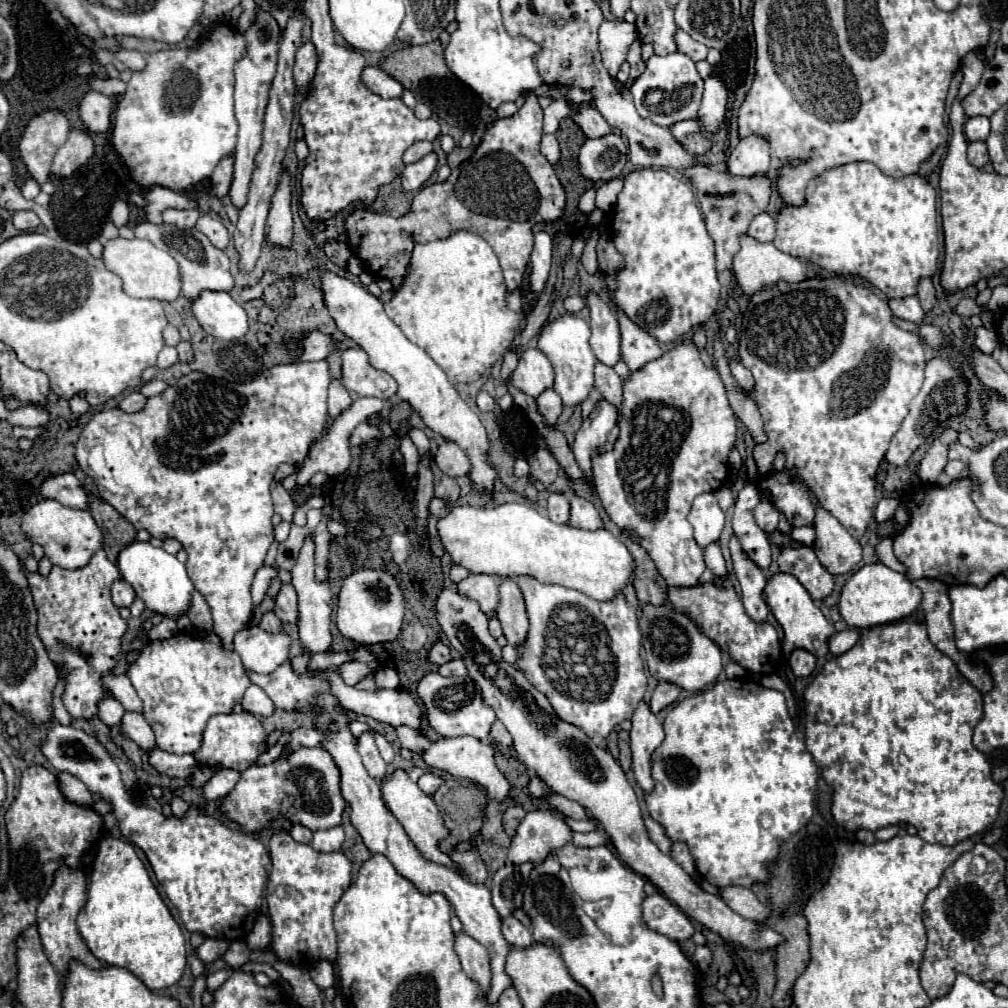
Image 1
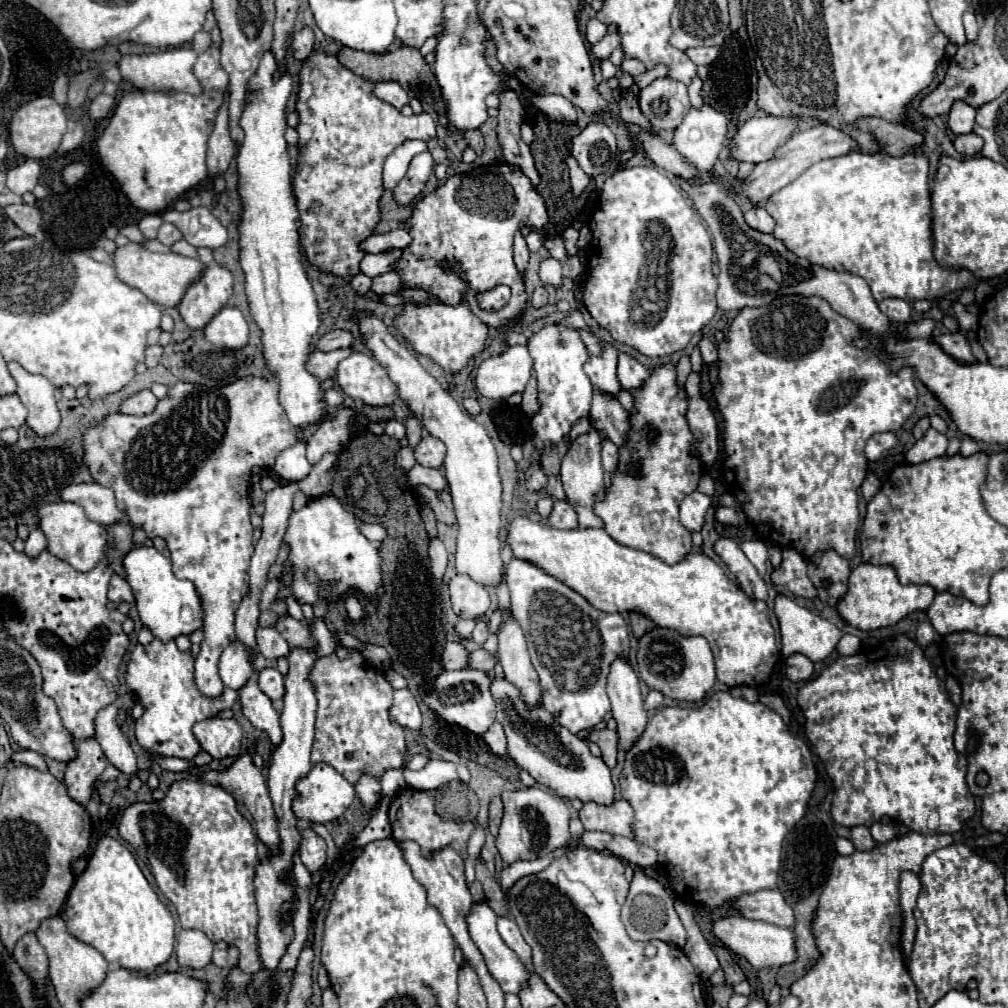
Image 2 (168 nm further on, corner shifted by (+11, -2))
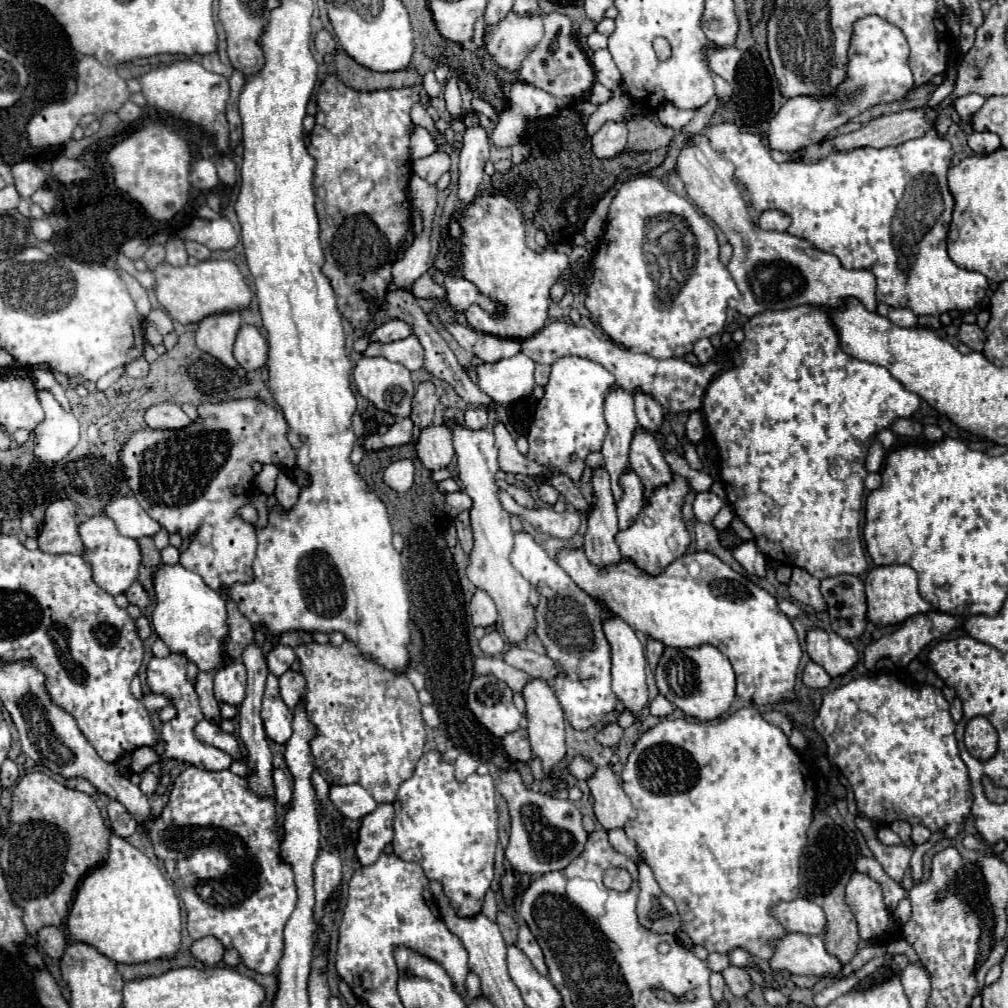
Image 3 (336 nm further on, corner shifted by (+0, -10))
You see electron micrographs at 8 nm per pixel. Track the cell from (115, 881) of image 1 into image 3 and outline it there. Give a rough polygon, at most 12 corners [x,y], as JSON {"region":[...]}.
{"region":[[121,836],[79,884],[73,942],[115,962],[173,958],[179,900]]}

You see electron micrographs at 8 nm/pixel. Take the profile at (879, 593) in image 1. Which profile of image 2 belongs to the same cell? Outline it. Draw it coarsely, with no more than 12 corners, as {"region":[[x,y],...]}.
{"region":[[862,562],[836,610],[854,628],[928,610],[936,590]]}

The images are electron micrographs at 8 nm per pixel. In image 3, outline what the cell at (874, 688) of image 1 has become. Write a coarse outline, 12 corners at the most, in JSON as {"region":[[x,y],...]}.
{"region":[[863,676],[815,730],[861,816],[961,830],[949,702]]}

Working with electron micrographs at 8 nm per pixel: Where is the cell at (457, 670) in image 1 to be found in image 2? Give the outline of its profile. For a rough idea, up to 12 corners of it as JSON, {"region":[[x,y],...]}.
{"region":[[476,648],[470,652],[466,668],[492,670],[498,656]]}

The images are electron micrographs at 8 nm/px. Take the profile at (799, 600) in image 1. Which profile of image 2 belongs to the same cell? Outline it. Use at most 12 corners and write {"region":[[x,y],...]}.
{"region":[[778,594],[782,658],[804,654],[820,662],[842,632]]}

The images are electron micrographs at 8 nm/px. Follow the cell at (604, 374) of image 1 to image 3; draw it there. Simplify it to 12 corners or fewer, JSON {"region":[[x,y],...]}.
{"region":[[637,430],[631,468],[645,500],[673,480],[655,436]]}

